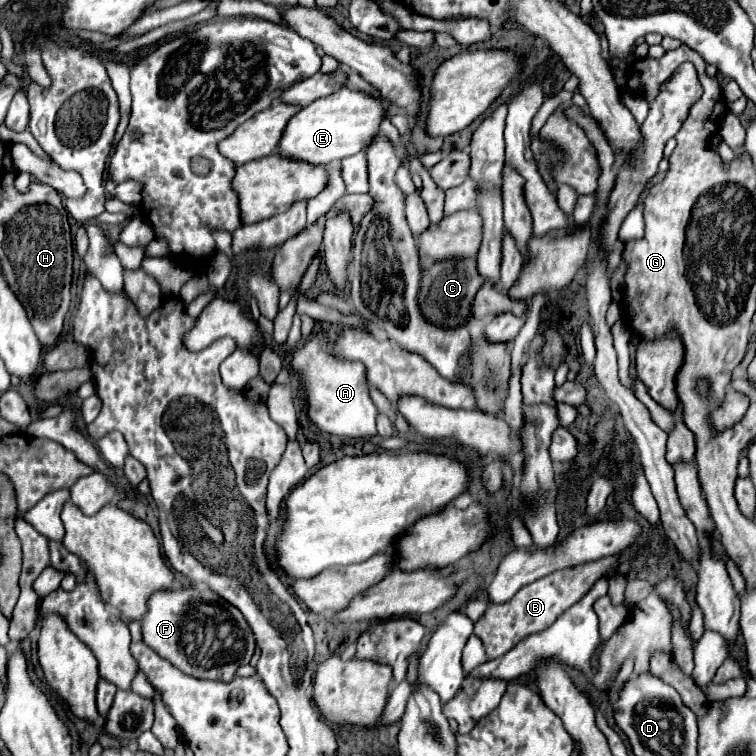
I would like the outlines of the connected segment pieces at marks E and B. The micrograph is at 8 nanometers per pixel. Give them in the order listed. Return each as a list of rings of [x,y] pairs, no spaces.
[[[340,88],[330,96],[314,100],[288,120],[278,144],[278,154],[312,166],[326,166],[338,162],[364,150],[364,144],[368,144],[368,140],[372,140],[372,136],[380,132],[382,116],[384,102],[380,98],[352,88]]]
[[[608,556],[608,558],[596,560],[592,564],[582,564],[576,568],[568,568],[564,572],[554,572],[532,584],[526,584],[524,588],[520,588],[516,592],[516,596],[512,600],[508,600],[504,604],[492,602],[488,598],[486,588],[480,590],[478,598],[484,600],[488,604],[488,608],[474,624],[474,634],[482,640],[488,658],[498,658],[504,652],[508,652],[516,642],[520,642],[524,636],[546,630],[552,622],[556,622],[558,616],[562,616],[574,602],[578,602],[596,584],[598,578],[606,576],[616,562],[618,562],[618,556]]]

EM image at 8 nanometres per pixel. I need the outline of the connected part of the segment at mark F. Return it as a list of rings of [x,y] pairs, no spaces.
[[[176,588],[152,594],[148,614],[142,618],[142,640],[178,670],[194,678],[230,682],[236,670],[250,662],[254,636],[244,616],[210,588]]]

